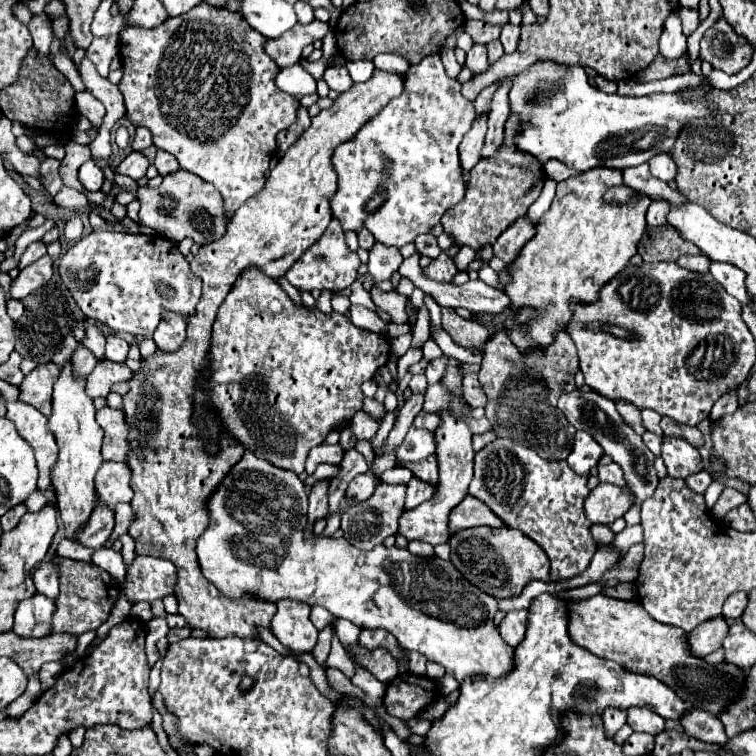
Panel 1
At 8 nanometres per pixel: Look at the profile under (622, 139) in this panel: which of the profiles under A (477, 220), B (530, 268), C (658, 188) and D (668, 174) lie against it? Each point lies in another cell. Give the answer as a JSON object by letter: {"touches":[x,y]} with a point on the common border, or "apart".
{"A":{"touches":[517,136]},"B":{"touches":[602,165]},"C":{"touches":[635,165]},"D":{"touches":[658,154]}}

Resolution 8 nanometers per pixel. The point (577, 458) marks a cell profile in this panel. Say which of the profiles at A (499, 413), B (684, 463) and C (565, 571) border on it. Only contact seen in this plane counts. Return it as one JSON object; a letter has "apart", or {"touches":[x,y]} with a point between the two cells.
{"A":{"touches":[571,445]},"B":"apart","C":{"touches":[574,470]}}

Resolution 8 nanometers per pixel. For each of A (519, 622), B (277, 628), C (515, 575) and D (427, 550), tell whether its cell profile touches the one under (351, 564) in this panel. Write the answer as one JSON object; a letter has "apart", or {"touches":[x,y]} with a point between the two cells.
{"A":{"touches":[503,639]},"B":{"touches":[295,600]},"C":{"touches":[470,581]},"D":{"touches":[419,555]}}

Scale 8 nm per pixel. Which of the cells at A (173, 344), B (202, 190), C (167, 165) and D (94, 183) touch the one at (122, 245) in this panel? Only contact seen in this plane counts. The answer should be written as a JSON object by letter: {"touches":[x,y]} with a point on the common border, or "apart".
{"A":{"touches":[161,319]},"B":{"touches":[167,237]},"C":"apart","D":"apart"}

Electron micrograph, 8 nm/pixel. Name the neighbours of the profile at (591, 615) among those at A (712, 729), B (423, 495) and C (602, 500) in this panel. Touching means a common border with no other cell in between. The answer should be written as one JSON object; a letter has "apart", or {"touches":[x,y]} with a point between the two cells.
{"A":{"touches":[705,711]},"B":"apart","C":"apart"}

